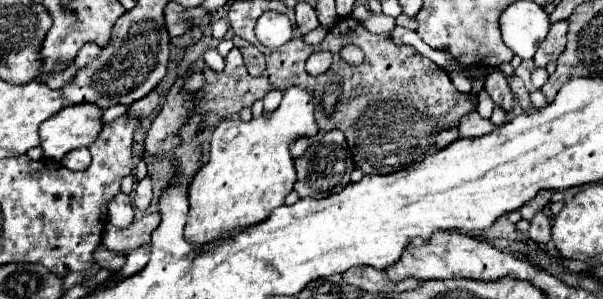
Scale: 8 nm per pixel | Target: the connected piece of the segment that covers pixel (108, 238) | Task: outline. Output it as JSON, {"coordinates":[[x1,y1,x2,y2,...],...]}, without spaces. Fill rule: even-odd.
{"coordinates":[[147,213,143,219,133,221,127,229,117,229,107,223,103,231,103,245,115,253,127,253,139,249,141,245,151,241,151,233,159,227,161,213]]}

